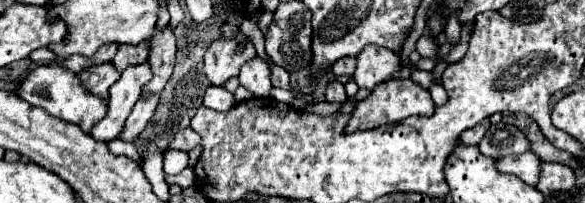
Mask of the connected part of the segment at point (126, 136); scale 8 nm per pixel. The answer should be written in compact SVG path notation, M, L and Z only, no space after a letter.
M147 96L147 98L139 98L139 102L133 106L121 134L119 134L119 140L123 142L133 142L137 140L137 136L145 130L147 122L151 120L155 108L157 108L157 102L159 102L159 96Z

